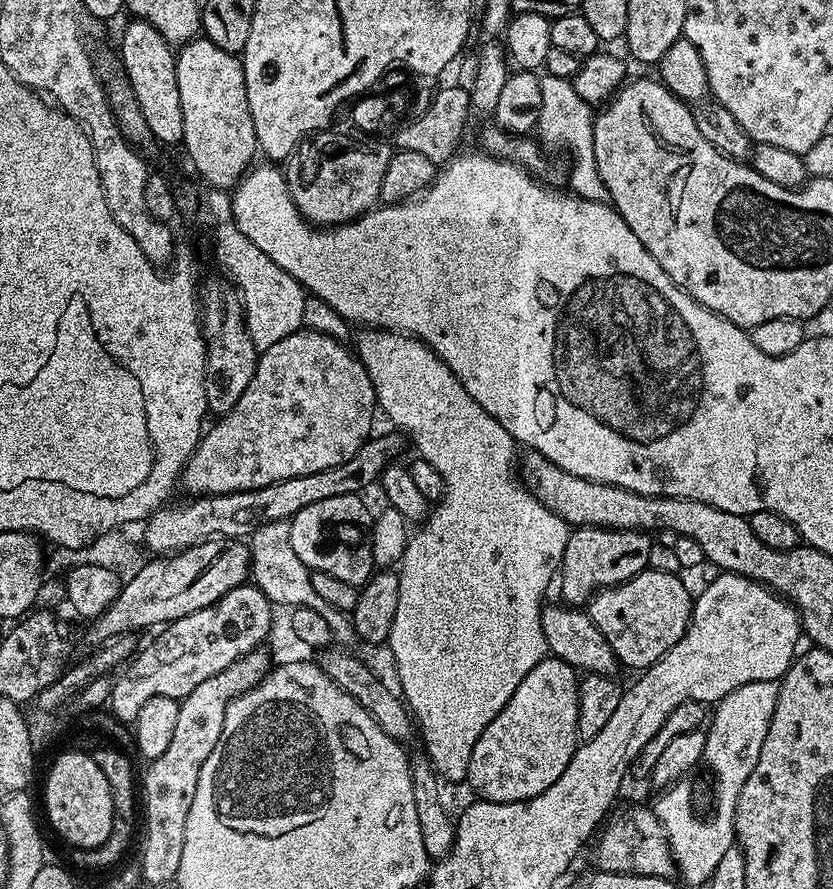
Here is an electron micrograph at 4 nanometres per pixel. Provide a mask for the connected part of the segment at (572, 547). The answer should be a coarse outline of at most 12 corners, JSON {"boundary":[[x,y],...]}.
{"boundary":[[573,527],[559,599],[584,606],[649,567],[634,528]]}

